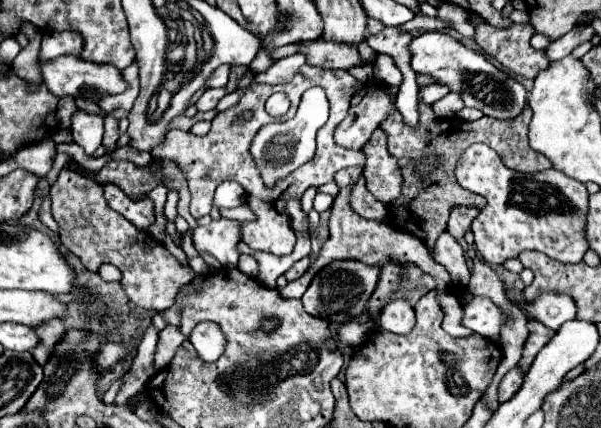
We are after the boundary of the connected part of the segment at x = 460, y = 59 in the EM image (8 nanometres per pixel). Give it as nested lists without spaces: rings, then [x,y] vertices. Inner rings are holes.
[[[441,31],[421,33],[411,39],[409,51],[411,51],[411,63],[409,63],[411,69],[417,75],[429,75],[437,83],[447,85],[449,91],[461,93],[465,107],[479,109],[495,119],[513,119],[521,113],[521,109],[527,103],[527,91],[519,81],[507,77],[503,71],[491,65],[483,53],[465,47],[449,33],[441,33]]]

